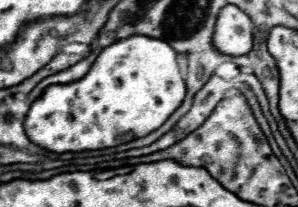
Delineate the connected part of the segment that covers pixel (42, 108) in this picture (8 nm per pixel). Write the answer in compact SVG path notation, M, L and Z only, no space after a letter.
M130 36L104 48L90 72L70 84L52 84L26 114L28 138L50 152L82 152L112 148L160 128L186 94L178 54L164 40Z

